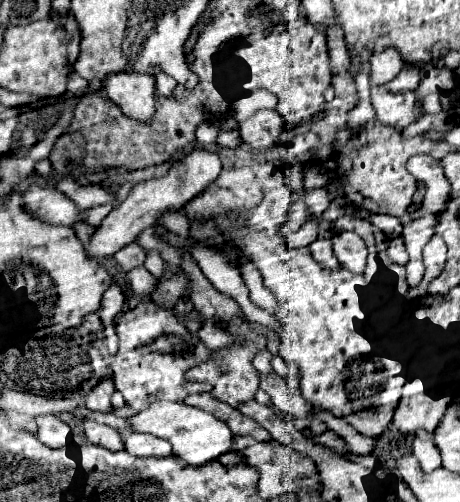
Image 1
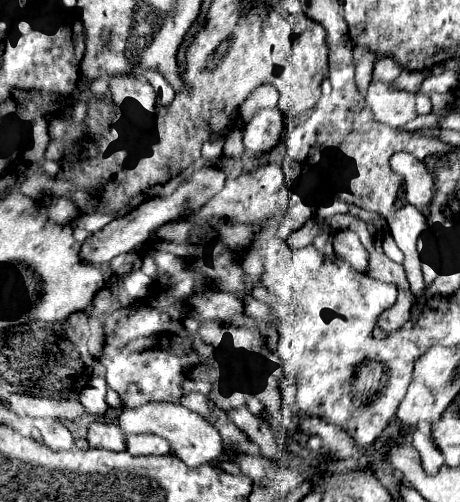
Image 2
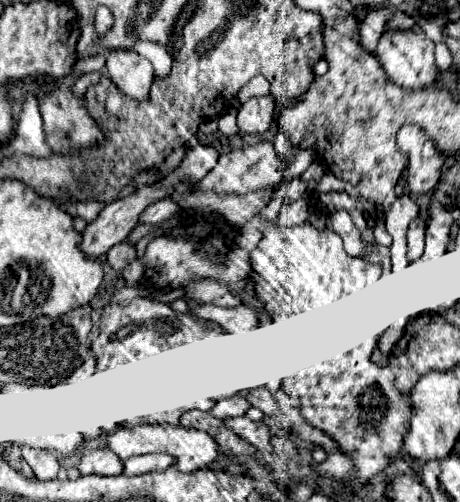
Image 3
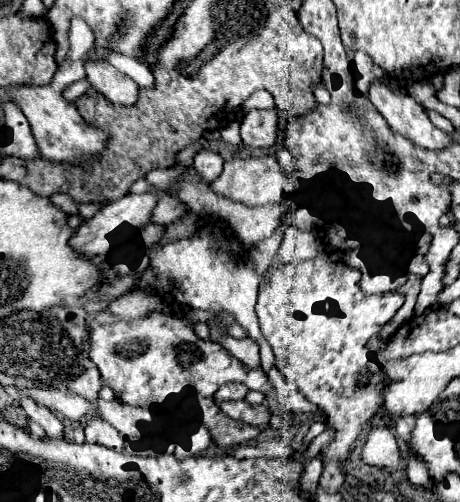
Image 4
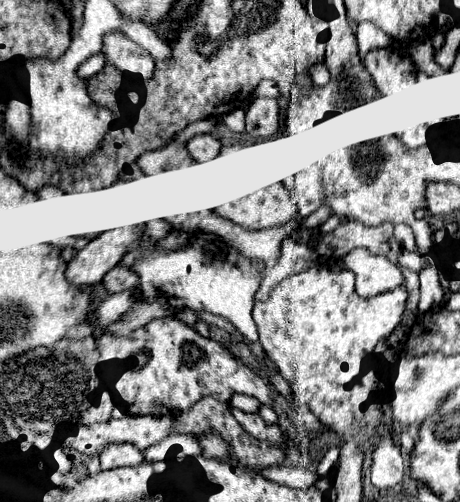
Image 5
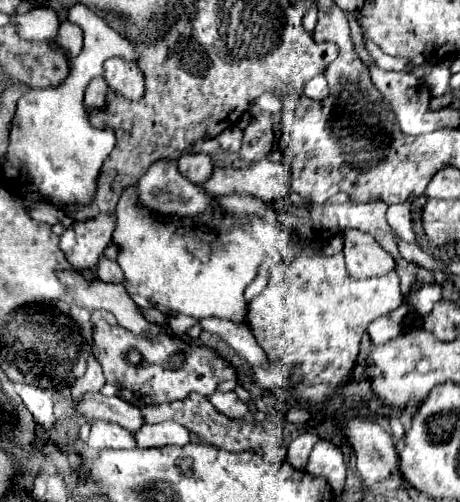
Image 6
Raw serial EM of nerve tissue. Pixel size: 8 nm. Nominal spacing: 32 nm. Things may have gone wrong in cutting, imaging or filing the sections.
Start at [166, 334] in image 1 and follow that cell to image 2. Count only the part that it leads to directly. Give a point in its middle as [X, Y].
[146, 354]

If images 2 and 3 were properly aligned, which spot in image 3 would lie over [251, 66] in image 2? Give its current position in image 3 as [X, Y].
[245, 58]

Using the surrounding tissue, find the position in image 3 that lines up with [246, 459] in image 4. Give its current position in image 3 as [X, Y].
[245, 477]

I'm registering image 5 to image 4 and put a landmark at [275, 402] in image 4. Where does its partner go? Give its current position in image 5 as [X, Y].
[291, 425]

